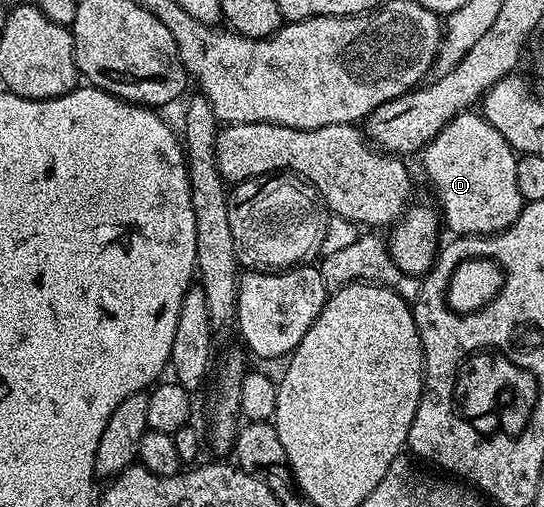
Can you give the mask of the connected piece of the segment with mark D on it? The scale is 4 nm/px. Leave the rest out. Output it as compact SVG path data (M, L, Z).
M465 113L456 115L439 131L429 143L424 146L422 152L424 158L424 171L436 190L436 199L440 202L439 214L442 223L453 232L453 236L462 235L497 235L499 231L505 231L510 225L514 225L520 211L524 208L525 201L522 193L518 193L518 169L516 168L517 152L512 146L490 125L480 113Z

